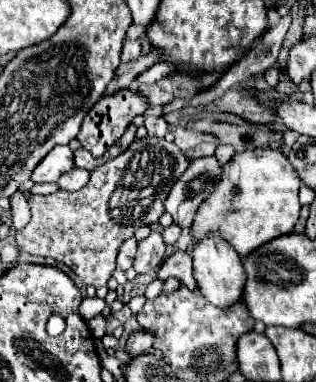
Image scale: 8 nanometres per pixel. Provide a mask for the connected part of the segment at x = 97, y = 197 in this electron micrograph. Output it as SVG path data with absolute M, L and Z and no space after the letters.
M158 137L134 139L122 155L96 167L90 173L88 185L80 191L32 195L32 221L16 233L16 243L20 251L62 261L84 285L106 285L116 269L120 245L138 227L158 223L164 213L162 203L186 167L188 159L176 143Z

